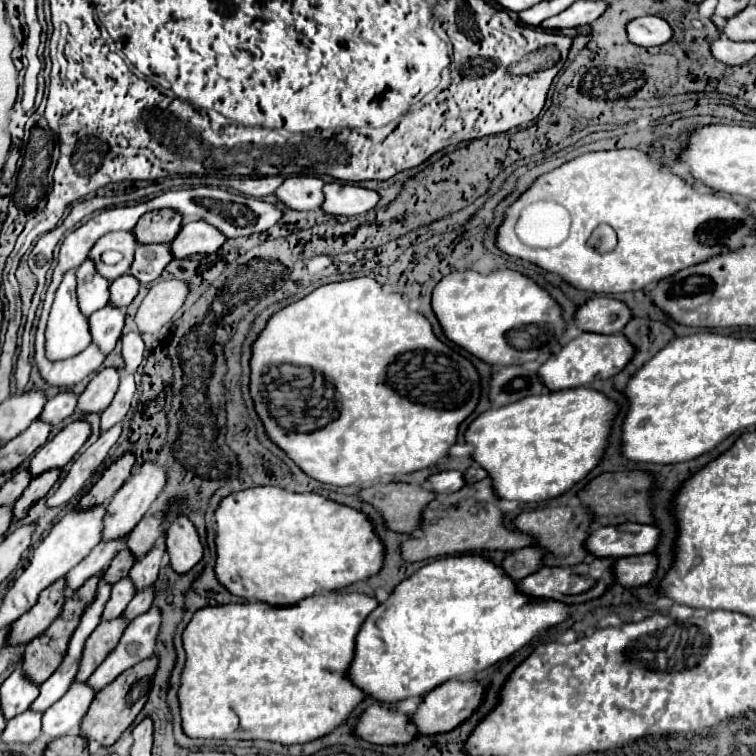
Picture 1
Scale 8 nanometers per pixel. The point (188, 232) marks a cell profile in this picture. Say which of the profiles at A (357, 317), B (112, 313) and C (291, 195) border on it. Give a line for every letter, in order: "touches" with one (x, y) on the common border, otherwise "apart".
A: apart
B: apart
C: apart

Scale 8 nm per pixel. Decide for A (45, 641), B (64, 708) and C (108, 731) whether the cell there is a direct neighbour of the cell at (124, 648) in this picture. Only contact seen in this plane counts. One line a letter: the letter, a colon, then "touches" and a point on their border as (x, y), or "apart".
A: apart
B: touches (92, 686)
C: touches (126, 670)

